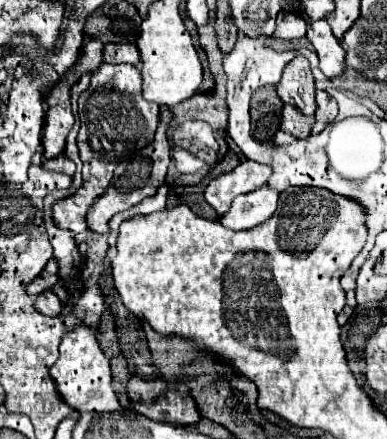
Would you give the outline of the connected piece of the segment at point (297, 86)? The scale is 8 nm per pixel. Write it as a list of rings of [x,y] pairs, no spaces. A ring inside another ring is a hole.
[[[296,56],[282,74],[282,80],[276,86],[276,92],[284,104],[296,106],[304,116],[314,116],[314,76],[310,64],[304,56]]]

